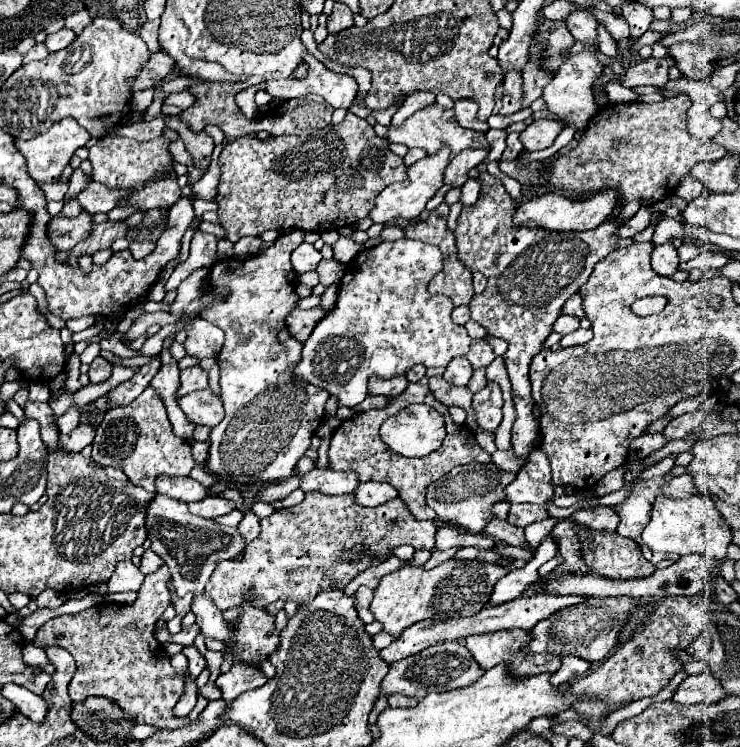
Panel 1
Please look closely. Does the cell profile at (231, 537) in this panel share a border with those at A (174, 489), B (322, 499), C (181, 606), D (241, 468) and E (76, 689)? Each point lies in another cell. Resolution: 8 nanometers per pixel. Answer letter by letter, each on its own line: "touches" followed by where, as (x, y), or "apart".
A: touches (172, 497)
B: touches (242, 552)
C: touches (183, 595)
D: apart
E: touches (168, 569)

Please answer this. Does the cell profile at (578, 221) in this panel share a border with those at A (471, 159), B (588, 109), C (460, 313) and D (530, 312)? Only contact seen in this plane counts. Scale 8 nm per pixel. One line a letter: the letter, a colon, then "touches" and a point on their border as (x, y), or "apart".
A: apart
B: apart
C: apart
D: touches (553, 229)

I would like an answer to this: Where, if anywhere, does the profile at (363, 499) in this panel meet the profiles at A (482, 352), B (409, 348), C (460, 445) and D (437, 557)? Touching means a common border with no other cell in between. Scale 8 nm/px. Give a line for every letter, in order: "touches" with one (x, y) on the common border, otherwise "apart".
A: apart
B: apart
C: touches (383, 481)
D: apart

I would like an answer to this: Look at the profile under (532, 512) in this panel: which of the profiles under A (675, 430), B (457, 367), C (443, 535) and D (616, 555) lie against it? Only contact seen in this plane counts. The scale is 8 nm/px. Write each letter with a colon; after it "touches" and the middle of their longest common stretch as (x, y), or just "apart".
A: apart
B: apart
C: apart
D: apart

